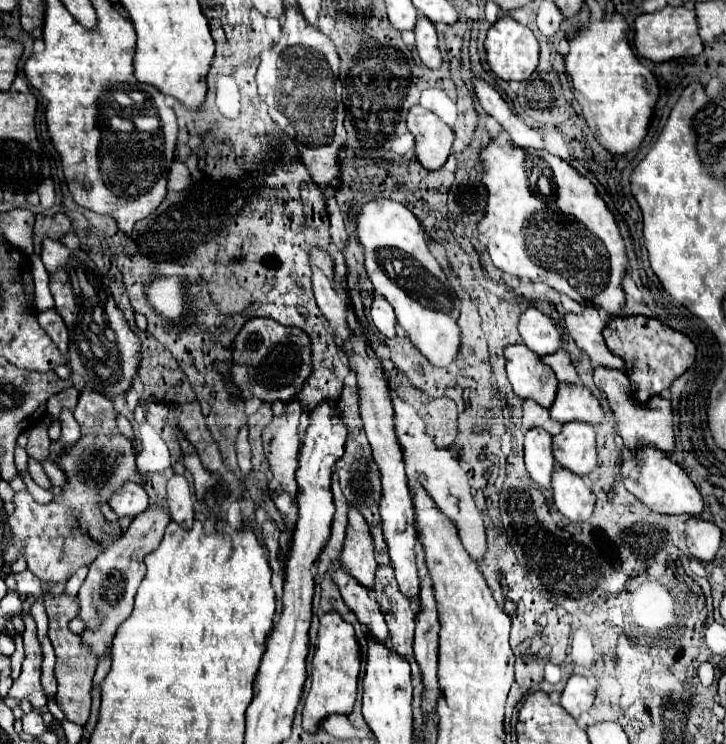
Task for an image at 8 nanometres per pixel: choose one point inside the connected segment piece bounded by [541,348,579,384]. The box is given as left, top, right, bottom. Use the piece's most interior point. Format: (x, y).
(565, 371)

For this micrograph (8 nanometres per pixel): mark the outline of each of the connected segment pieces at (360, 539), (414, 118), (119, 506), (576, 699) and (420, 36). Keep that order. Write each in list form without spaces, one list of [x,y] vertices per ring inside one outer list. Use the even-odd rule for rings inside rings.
[[[353,506],[349,508],[347,538],[343,544],[341,562],[365,588],[371,590],[377,568],[377,562],[373,558],[373,538],[369,534],[369,526],[365,518]]]
[[[413,106],[407,114],[407,128],[415,136],[415,156],[427,170],[439,170],[451,154],[453,130],[423,106]]]
[[[125,482],[125,486],[121,486],[111,496],[109,506],[119,518],[123,518],[123,516],[139,516],[149,506],[149,498],[147,498],[147,492],[143,490],[141,484]]]
[[[573,674],[567,680],[565,690],[561,692],[561,706],[573,718],[579,718],[583,712],[587,712],[593,706],[593,700],[595,700],[595,684],[585,676]]]
[[[417,16],[417,24],[415,24],[413,32],[415,32],[415,50],[421,58],[421,62],[427,68],[439,68],[441,52],[439,52],[439,40],[437,40],[435,26],[427,18]]]

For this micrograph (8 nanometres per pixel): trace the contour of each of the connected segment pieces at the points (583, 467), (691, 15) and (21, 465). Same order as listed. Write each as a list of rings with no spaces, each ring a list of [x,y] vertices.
[[[585,422],[563,424],[563,430],[553,436],[555,462],[579,476],[591,474],[597,466],[595,428]]]
[[[665,6],[663,10],[657,10],[653,14],[641,14],[635,20],[635,48],[637,52],[651,60],[651,62],[667,62],[671,58],[681,58],[685,54],[697,56],[703,50],[703,42],[697,32],[697,18],[693,10],[687,10],[683,6],[673,8]]]
[[[16,446],[14,450],[14,463],[17,468],[18,474],[21,475],[27,469],[28,456],[24,448]]]

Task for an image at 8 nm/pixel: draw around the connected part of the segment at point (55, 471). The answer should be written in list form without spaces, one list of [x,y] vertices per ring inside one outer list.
[[[49,460],[49,462],[45,462],[43,464],[45,466],[45,470],[47,470],[47,474],[49,474],[49,478],[51,478],[51,482],[53,482],[53,486],[59,486],[59,488],[63,488],[65,484],[67,484],[67,476]]]

